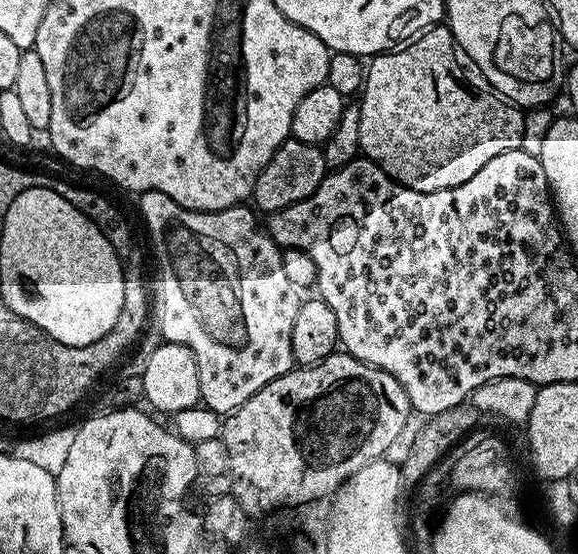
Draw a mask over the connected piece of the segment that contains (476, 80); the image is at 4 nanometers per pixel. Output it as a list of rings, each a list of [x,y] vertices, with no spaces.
[[[439,24],[430,27],[429,30],[423,30],[417,38],[401,48],[388,50],[385,54],[373,55],[364,70],[364,81],[360,91],[361,98],[362,100],[357,103],[360,112],[359,148],[361,153],[370,161],[375,162],[388,177],[416,192],[440,192],[448,188],[456,188],[460,184],[472,180],[472,176],[476,176],[476,172],[480,172],[480,168],[484,168],[484,164],[488,164],[488,160],[496,160],[496,156],[500,156],[504,152],[522,149],[522,137],[526,123],[523,107],[515,106],[513,102],[507,102],[494,89],[494,85],[482,75],[480,68],[468,56],[468,52],[464,52],[464,48],[458,46],[454,33],[446,24]]]

